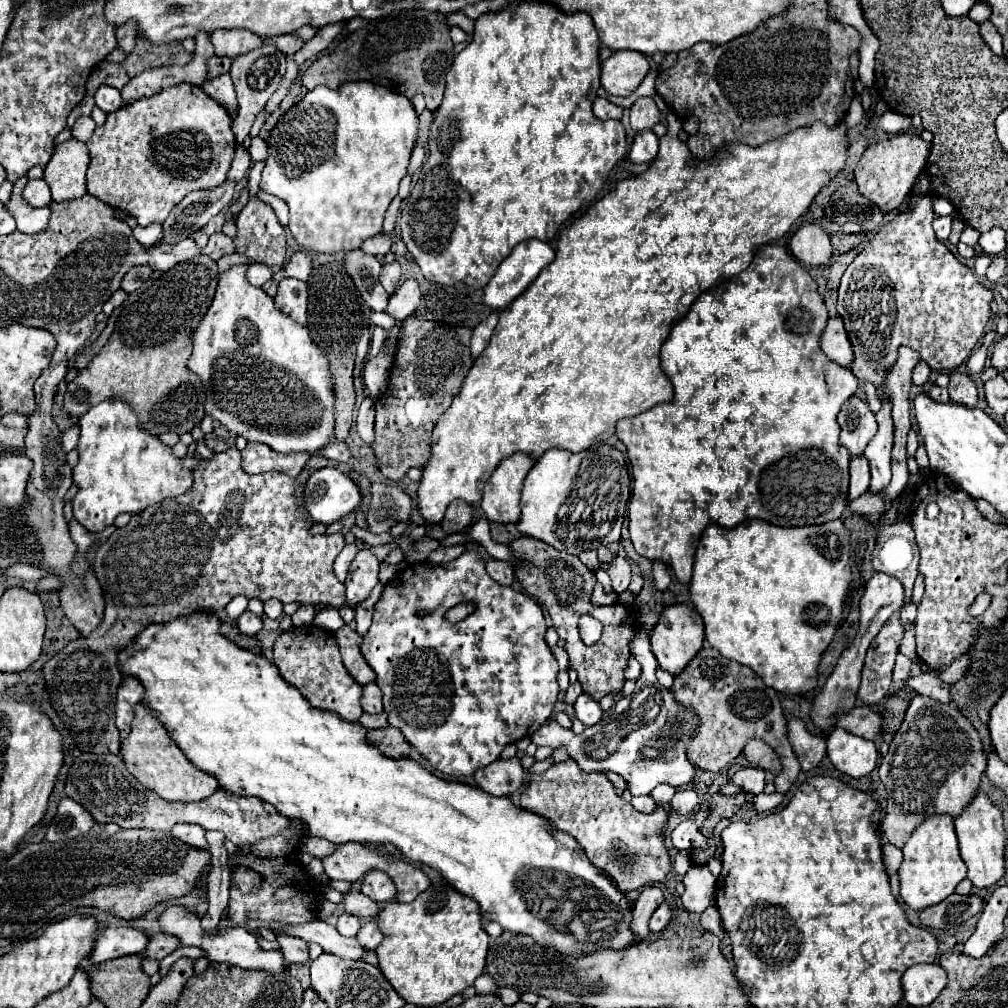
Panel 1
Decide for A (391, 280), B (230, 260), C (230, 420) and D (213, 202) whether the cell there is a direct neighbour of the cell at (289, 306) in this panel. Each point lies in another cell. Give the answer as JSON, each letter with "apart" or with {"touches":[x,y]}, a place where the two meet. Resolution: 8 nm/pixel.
{"A":"apart","B":"apart","C":{"touches":[286,315]},"D":"apart"}

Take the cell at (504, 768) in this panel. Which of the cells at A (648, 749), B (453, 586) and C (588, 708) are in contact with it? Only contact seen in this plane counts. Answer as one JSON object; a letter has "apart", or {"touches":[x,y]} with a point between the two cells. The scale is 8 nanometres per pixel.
{"A":"apart","B":{"touches":[487,765]},"C":"apart"}

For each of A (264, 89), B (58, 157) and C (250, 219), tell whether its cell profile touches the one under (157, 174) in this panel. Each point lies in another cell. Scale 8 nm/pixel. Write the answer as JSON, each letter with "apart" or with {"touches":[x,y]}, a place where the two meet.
{"A":{"touches":[232,132]},"B":{"touches":[87,167]},"C":"apart"}

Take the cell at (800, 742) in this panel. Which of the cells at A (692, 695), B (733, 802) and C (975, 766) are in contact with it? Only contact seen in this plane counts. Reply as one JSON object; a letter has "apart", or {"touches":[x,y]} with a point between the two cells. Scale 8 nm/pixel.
{"A":{"touches":[790,741]},"B":"apart","C":"apart"}

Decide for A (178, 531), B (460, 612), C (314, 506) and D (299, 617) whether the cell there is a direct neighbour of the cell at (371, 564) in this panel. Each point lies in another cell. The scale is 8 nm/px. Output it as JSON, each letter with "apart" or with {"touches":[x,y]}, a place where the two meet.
{"A":{"touches":[344,592]},"B":"apart","C":"apart","D":"apart"}

